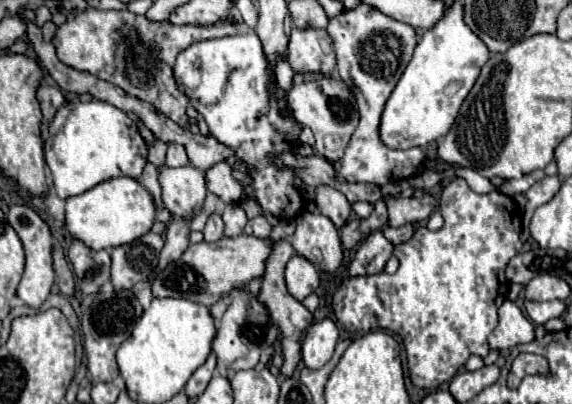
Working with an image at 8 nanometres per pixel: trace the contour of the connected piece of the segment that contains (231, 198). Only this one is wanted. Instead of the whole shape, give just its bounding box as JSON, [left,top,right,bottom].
[206,162,242,204]

